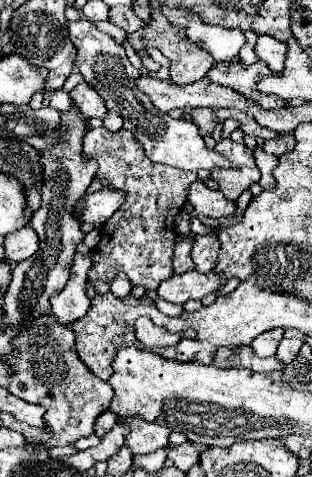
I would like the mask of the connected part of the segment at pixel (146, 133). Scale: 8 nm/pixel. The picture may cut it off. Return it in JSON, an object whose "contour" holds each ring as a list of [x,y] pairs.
{"contour":[[[86,19],[68,21],[68,29],[72,43],[78,49],[78,57],[74,63],[76,71],[80,71],[86,83],[90,83],[100,93],[100,97],[104,97],[106,109],[118,113],[124,119],[124,129],[128,129],[142,143],[146,155],[154,163],[186,171],[212,171],[230,167],[226,157],[204,145],[204,139],[198,133],[194,121],[174,119],[168,113],[162,113],[150,105],[148,97],[144,97],[144,93],[136,89],[136,77],[140,77],[140,71],[130,63],[122,45],[118,45],[110,35],[100,33],[96,25]]]}

